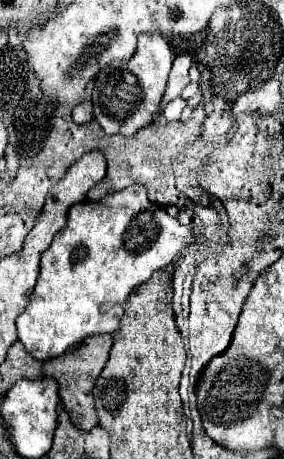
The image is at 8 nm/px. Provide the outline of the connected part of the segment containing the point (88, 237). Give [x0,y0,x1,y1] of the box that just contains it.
[17,184,195,360]

